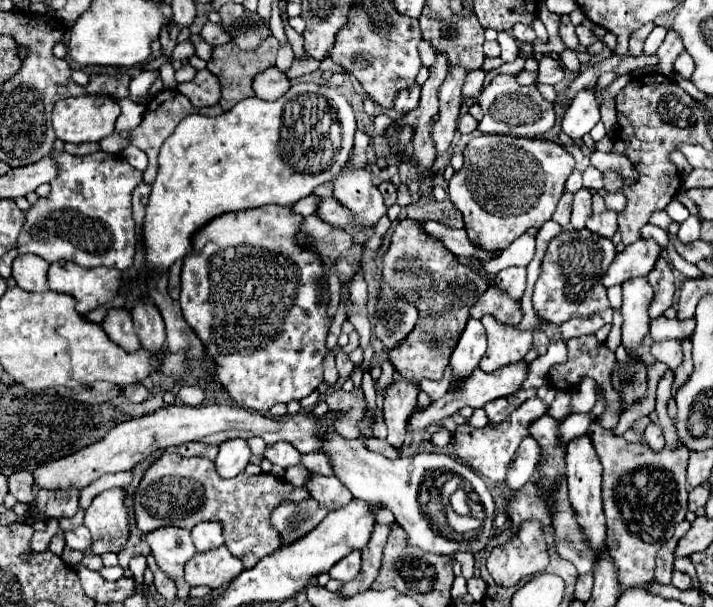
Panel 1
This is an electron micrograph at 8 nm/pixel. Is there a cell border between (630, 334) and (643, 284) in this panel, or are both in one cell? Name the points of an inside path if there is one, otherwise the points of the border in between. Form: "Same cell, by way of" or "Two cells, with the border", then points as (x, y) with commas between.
Same cell, by way of (638, 308)

